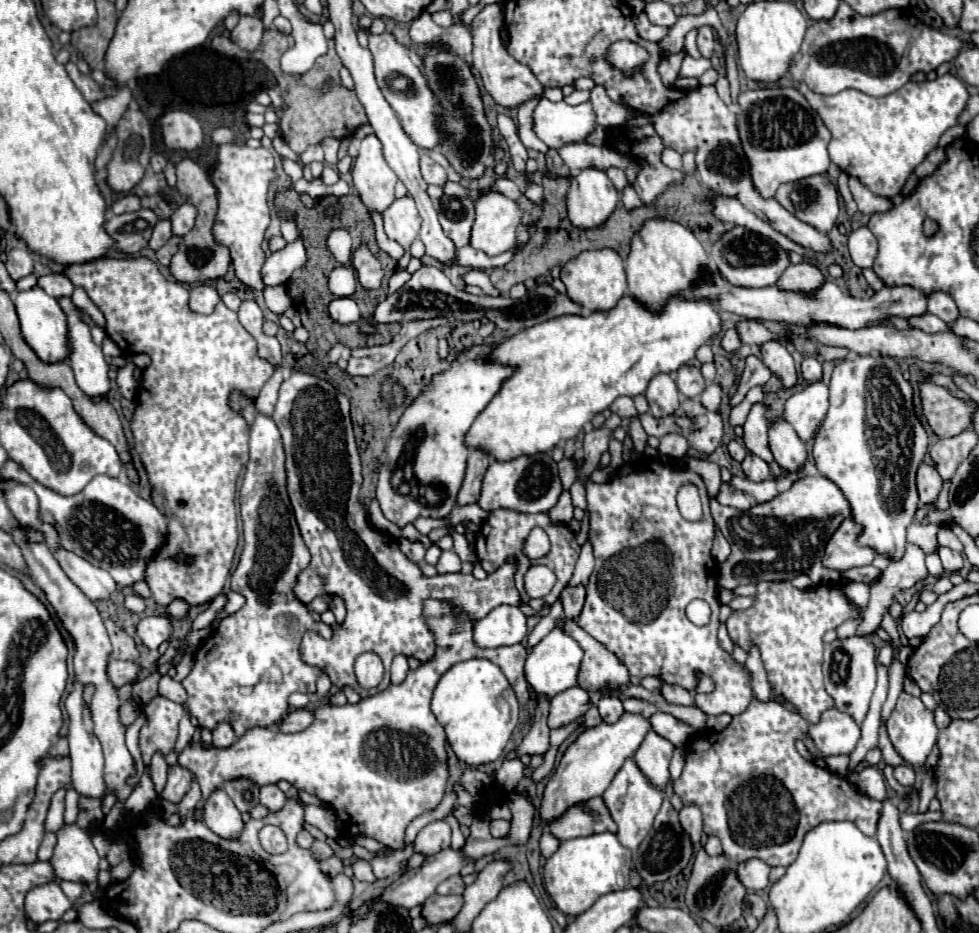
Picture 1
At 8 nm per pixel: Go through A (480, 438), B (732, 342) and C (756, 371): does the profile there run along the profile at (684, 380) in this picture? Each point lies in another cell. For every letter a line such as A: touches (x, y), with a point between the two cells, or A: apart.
A: touches (682, 365)
B: apart
C: apart

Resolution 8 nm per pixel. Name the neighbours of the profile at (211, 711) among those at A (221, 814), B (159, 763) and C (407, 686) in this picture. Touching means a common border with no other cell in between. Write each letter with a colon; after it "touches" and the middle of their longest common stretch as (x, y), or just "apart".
A: apart
B: apart
C: touches (250, 729)

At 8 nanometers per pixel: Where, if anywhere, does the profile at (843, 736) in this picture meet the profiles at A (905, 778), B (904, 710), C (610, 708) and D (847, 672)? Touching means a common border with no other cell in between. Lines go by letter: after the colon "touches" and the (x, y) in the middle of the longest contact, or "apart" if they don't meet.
A: apart
B: apart
C: apart
D: touches (848, 714)

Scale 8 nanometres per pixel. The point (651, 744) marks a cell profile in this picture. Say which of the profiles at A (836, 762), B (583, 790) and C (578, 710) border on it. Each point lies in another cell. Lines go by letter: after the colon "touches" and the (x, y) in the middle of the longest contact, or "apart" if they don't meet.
A: apart
B: touches (641, 743)
C: apart

